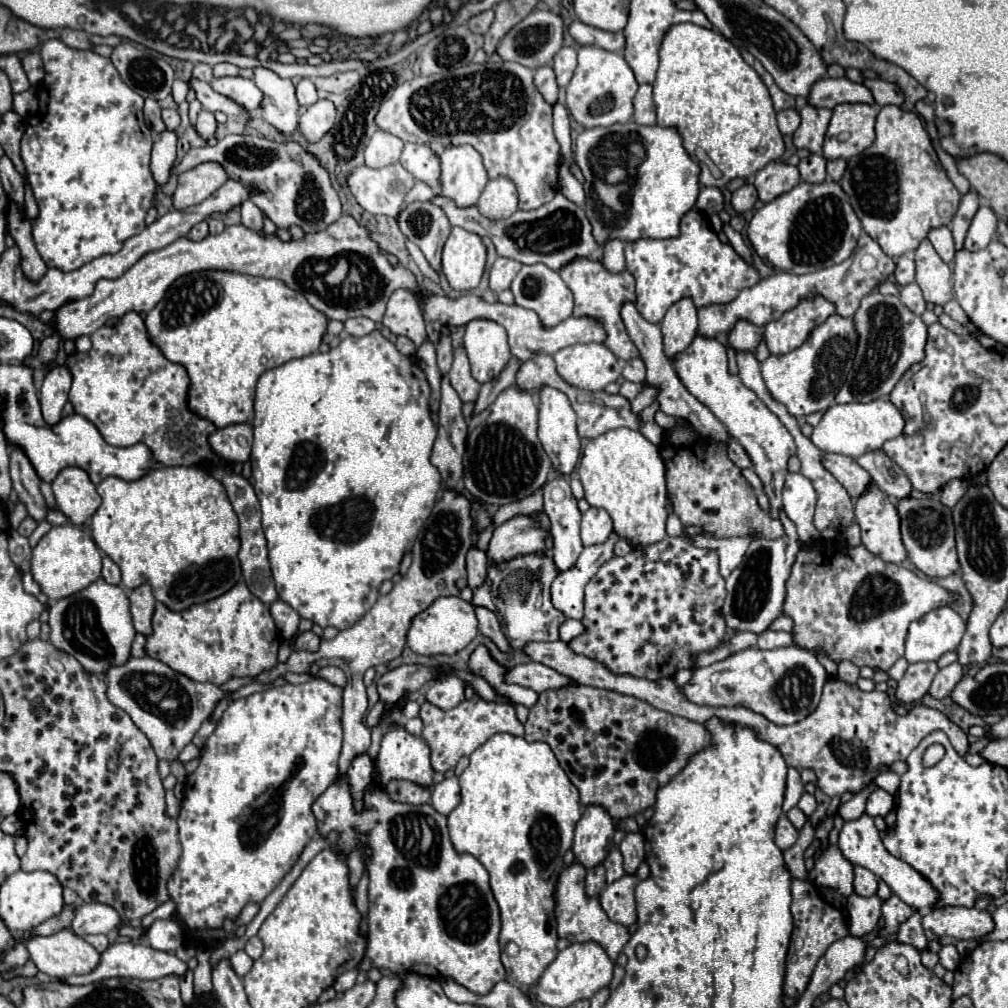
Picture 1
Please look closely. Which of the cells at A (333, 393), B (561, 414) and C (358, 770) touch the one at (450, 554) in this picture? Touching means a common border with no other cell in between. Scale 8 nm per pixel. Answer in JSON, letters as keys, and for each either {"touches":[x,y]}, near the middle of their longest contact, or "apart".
{"A":{"touches":[425,519]},"B":"apart","C":{"touches":[352,761]}}

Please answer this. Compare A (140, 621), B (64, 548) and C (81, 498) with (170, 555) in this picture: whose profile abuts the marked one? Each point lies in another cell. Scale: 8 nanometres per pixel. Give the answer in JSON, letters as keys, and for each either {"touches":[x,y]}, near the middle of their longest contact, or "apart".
{"A":{"touches":[151,590]},"B":{"touches":[94,540]},"C":{"touches":[99,505]}}

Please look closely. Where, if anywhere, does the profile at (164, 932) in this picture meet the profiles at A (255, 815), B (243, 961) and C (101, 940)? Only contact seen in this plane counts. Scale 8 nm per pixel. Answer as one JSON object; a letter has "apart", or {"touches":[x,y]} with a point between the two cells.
{"A":{"touches":[178,920]},"B":"apart","C":"apart"}

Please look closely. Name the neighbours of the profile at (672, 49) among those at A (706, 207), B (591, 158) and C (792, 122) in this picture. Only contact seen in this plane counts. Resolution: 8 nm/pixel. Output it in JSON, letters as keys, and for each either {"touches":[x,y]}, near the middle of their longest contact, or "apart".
{"A":{"touches":[711,185]},"B":{"touches":[684,149]},"C":{"touches":[777,125]}}

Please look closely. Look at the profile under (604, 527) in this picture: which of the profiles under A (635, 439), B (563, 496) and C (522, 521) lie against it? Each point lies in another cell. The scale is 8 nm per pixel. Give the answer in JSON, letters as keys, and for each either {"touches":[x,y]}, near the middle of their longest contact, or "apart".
{"A":{"touches":[607,512]},"B":{"touches":[579,531]},"C":"apart"}

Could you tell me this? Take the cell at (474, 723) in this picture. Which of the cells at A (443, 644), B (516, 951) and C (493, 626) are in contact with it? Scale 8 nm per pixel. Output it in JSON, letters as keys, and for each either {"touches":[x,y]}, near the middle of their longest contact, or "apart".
{"A":"apart","B":{"touches":[492,735]},"C":"apart"}

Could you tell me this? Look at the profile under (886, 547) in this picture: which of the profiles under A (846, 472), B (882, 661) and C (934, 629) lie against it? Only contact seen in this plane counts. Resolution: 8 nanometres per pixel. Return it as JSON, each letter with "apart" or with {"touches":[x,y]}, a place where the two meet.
{"A":{"touches":[863,491]},"B":{"touches":[880,557]},"C":"apart"}

